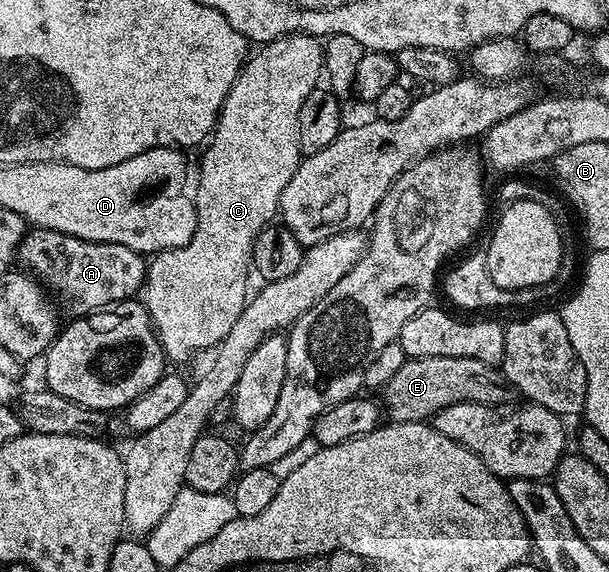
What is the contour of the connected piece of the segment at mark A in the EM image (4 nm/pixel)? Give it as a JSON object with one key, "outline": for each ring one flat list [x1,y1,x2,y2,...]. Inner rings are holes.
{"outline":[[29,228,20,240,18,261,60,296,65,311,72,313,68,315,87,315,135,298,144,288,146,276,145,254,122,247,122,243,87,241,57,229]]}

